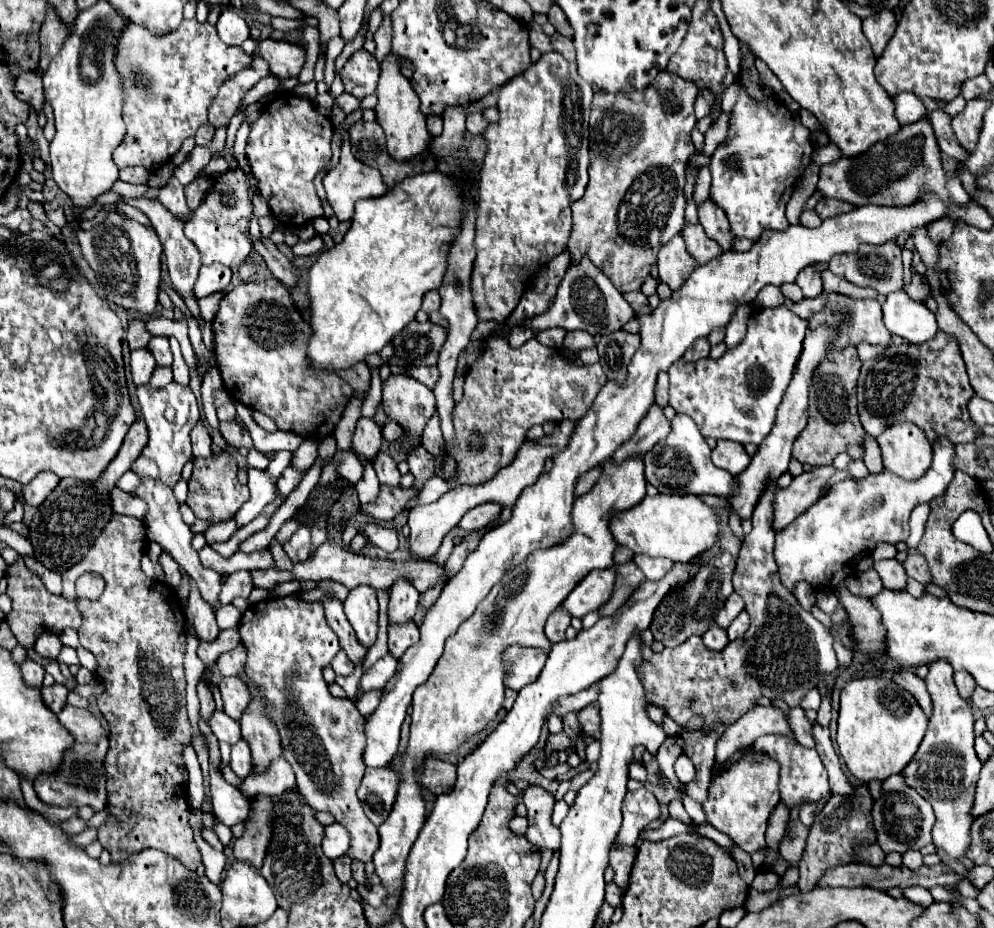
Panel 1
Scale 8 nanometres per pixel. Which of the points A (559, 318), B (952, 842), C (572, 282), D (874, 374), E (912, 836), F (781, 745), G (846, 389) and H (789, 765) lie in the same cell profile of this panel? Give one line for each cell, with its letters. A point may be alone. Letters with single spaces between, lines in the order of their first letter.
A C
B
D
E
F H
G

